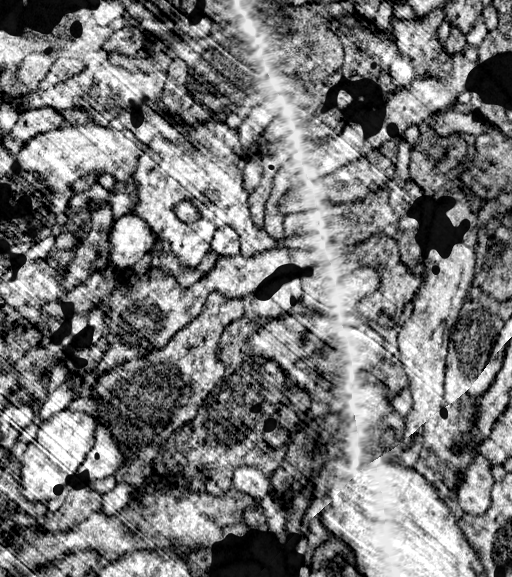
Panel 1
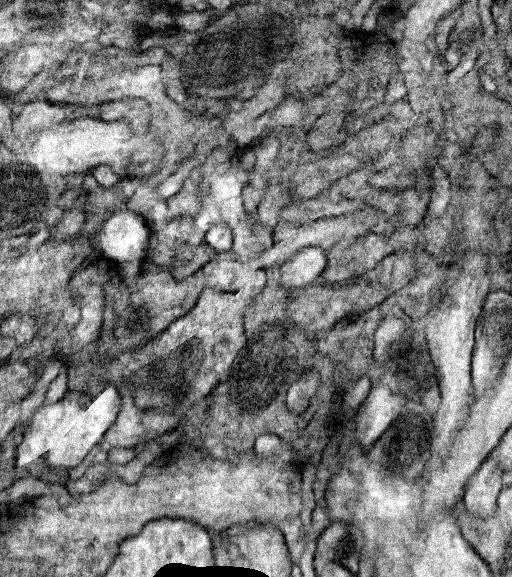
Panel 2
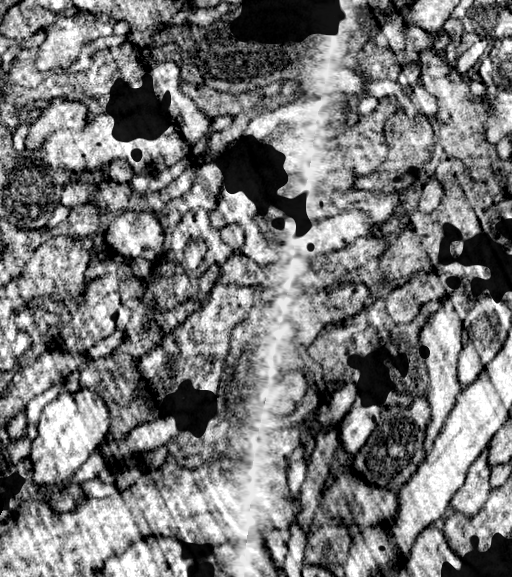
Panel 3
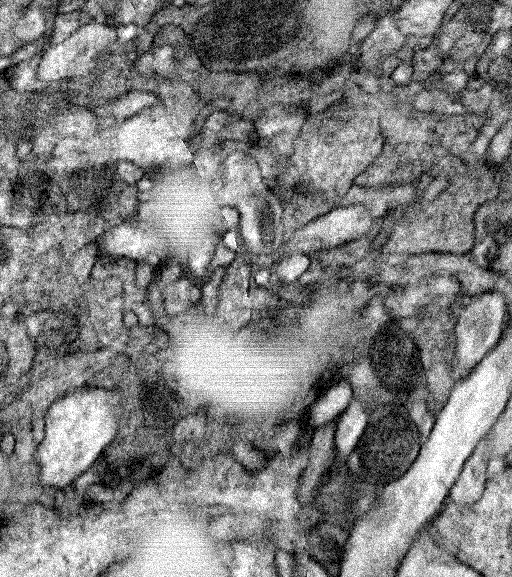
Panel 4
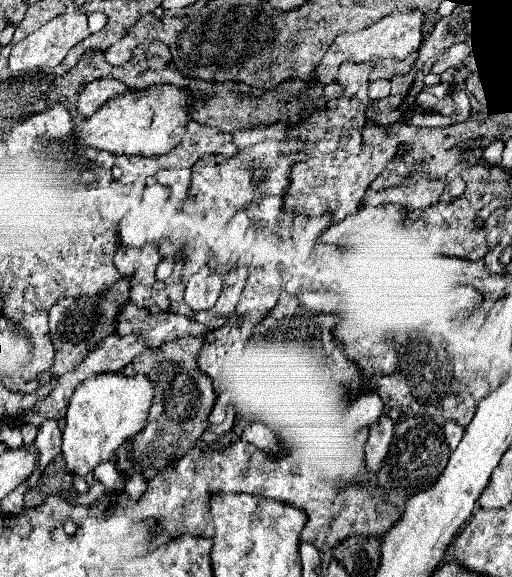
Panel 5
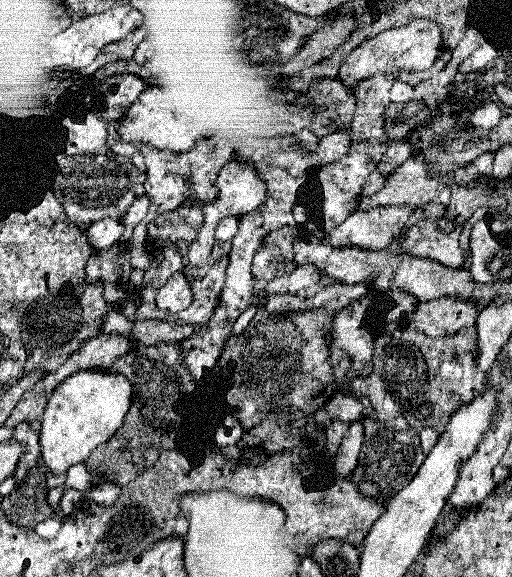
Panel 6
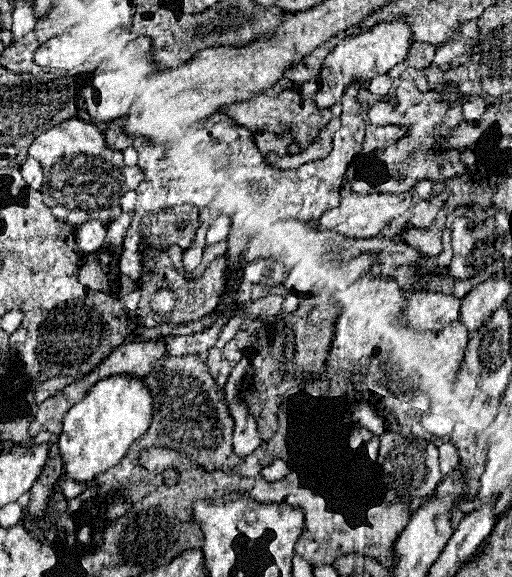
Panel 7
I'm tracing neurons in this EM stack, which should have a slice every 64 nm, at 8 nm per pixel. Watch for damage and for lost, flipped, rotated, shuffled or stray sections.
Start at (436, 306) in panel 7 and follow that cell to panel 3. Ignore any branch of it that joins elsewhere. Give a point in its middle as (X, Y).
(405, 303)

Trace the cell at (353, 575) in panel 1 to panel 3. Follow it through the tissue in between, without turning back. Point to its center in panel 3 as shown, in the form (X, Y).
(330, 546)

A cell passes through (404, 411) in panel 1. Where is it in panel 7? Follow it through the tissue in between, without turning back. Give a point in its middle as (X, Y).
(449, 460)

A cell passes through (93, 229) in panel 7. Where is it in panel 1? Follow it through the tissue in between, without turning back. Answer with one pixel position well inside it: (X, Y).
(130, 239)

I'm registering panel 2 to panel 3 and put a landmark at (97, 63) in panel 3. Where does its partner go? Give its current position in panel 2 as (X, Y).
(84, 68)

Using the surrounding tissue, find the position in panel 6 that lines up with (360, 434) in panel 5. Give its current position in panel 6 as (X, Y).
(335, 435)

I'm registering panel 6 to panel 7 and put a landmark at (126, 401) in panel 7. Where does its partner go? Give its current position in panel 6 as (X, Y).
(107, 390)

